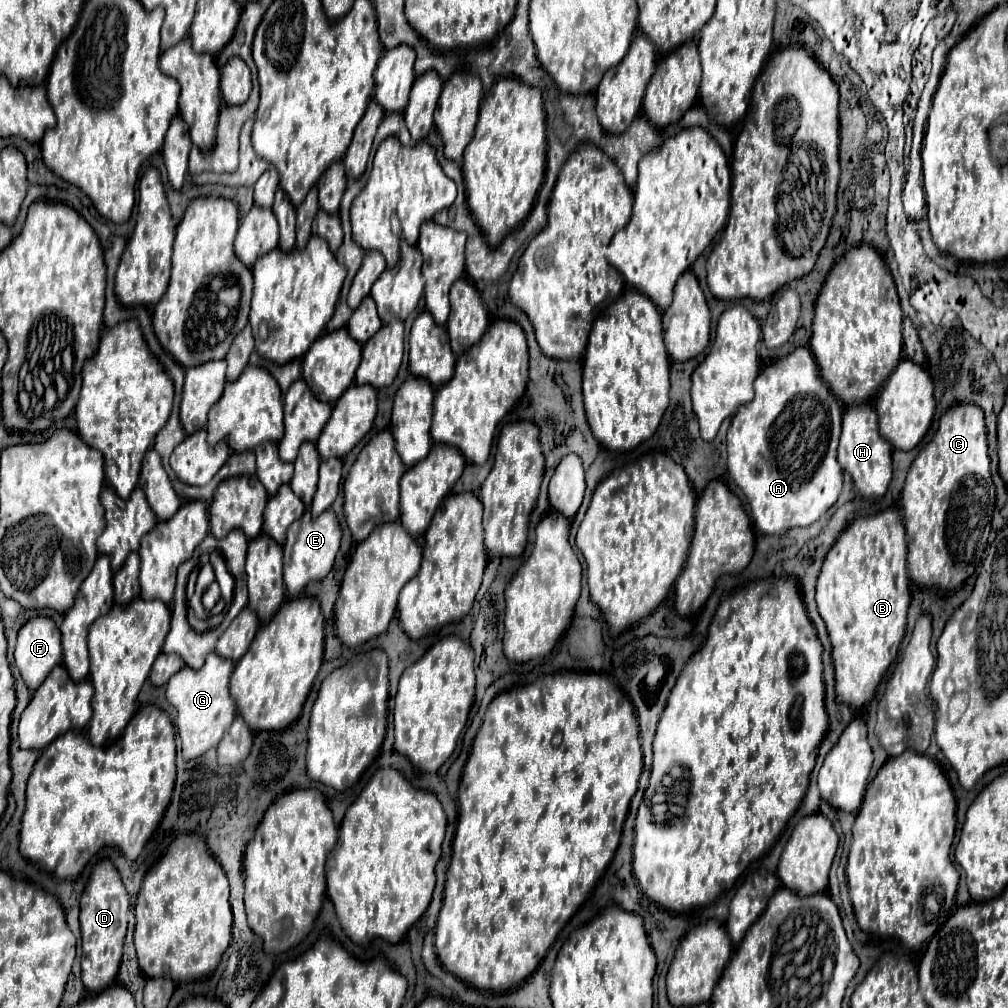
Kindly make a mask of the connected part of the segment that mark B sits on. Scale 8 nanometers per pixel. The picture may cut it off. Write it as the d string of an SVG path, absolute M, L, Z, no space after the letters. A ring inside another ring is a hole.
M886 509L868 519L856 519L842 531L842 535L838 537L838 541L824 559L816 585L816 601L832 643L836 701L846 703L856 713L862 713L866 705L876 697L884 673L898 655L908 623L906 621L906 613L910 607L908 585L910 581L906 569L906 529L896 509Z

